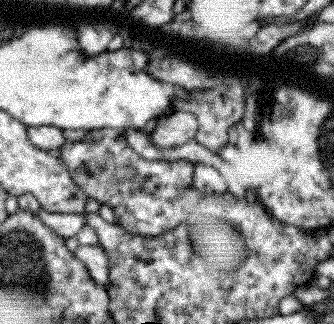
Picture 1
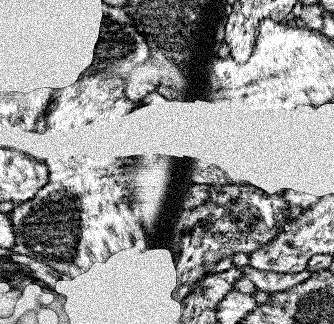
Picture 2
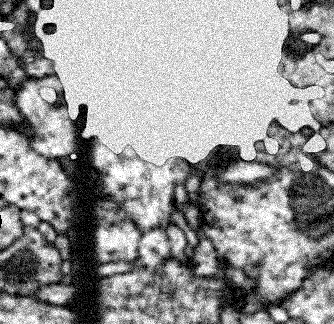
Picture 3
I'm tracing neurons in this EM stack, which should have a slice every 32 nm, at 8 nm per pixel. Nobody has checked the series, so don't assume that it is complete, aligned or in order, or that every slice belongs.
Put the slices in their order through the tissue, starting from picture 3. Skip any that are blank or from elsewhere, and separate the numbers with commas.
3, 1, 2

